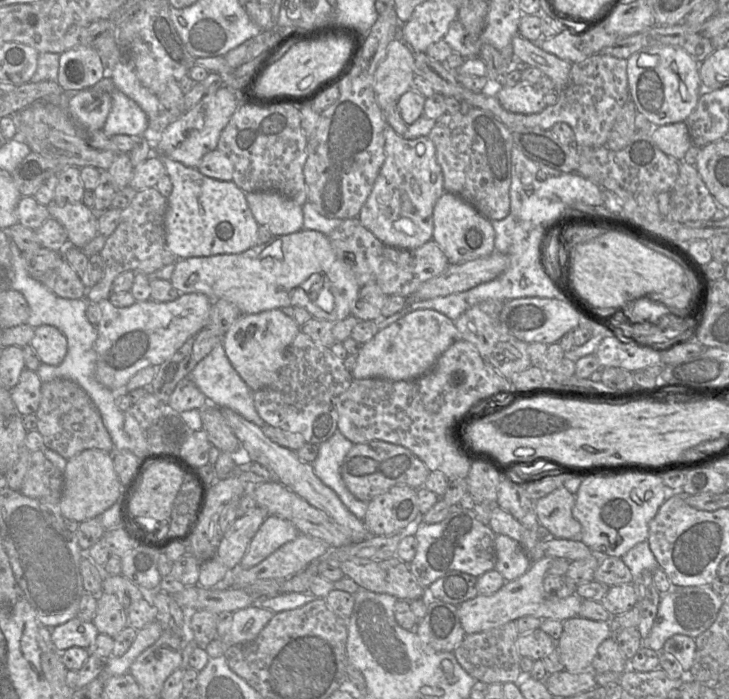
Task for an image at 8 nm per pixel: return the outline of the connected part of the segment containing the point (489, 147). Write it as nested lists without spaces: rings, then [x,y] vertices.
[[[470,108],[465,113],[445,113],[437,121],[428,137],[436,148],[437,161],[442,169],[444,190],[458,195],[488,220],[502,220],[510,210],[511,131],[491,112]]]

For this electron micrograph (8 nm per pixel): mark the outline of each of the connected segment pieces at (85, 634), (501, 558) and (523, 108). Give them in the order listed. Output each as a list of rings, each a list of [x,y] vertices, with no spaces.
[[[78,616],[49,629],[55,648],[59,652],[74,646],[88,649],[99,634],[93,621],[86,621]]]
[[[496,535],[495,553],[495,569],[504,577],[506,582],[522,576],[532,564],[522,546],[507,535]]]
[[[521,80],[512,87],[495,87],[493,93],[501,106],[512,113],[535,114],[547,106],[544,103],[545,94],[536,91],[532,84],[521,83]]]

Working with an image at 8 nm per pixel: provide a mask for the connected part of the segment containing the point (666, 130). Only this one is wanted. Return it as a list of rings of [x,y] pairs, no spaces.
[[[685,122],[655,127],[651,138],[662,152],[677,161],[683,161],[692,145]]]

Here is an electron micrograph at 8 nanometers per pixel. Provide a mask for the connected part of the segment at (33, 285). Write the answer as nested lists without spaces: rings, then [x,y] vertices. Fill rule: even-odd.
[[[10,238],[10,249],[12,253],[12,265],[14,277],[11,283],[11,289],[19,291],[25,297],[29,308],[30,317],[26,324],[33,328],[42,325],[50,325],[58,328],[66,337],[68,343],[67,354],[60,365],[41,364],[36,371],[42,383],[52,381],[56,378],[64,378],[76,382],[82,387],[93,403],[98,408],[103,424],[107,429],[114,446],[114,451],[129,450],[138,458],[143,458],[149,453],[139,449],[136,443],[127,435],[124,430],[124,412],[116,405],[116,398],[127,394],[126,386],[121,390],[111,390],[104,386],[95,378],[97,355],[94,350],[94,343],[97,339],[97,326],[91,324],[86,316],[86,309],[89,302],[84,298],[66,299],[55,295],[45,284],[33,279],[27,272],[25,258],[15,242]]]

